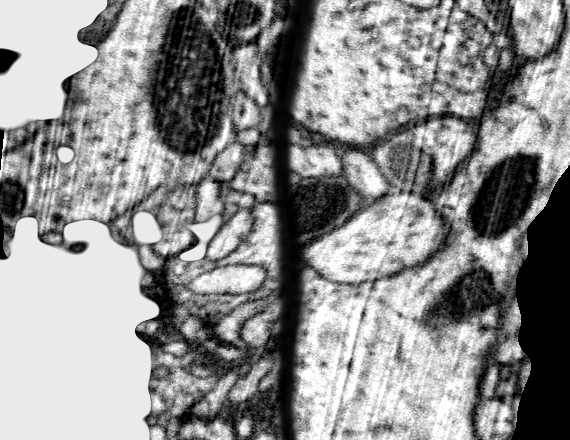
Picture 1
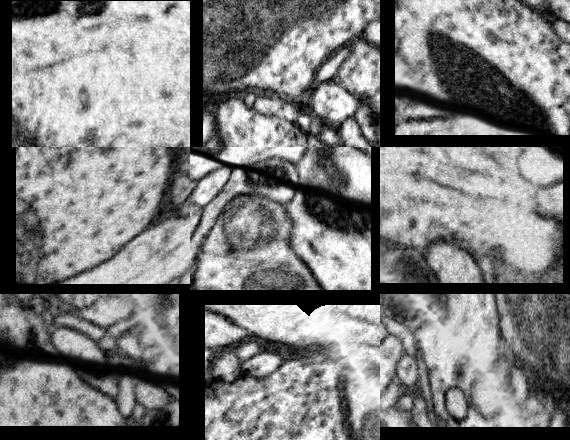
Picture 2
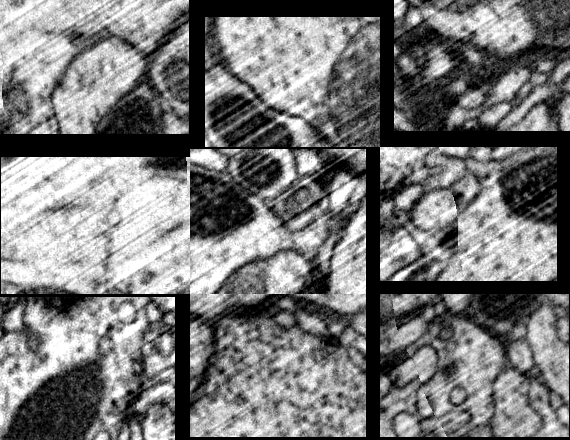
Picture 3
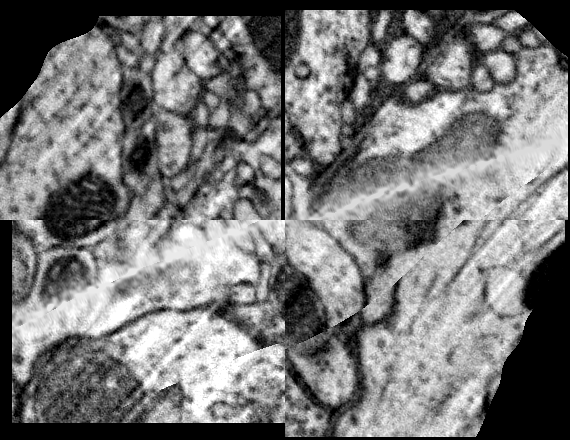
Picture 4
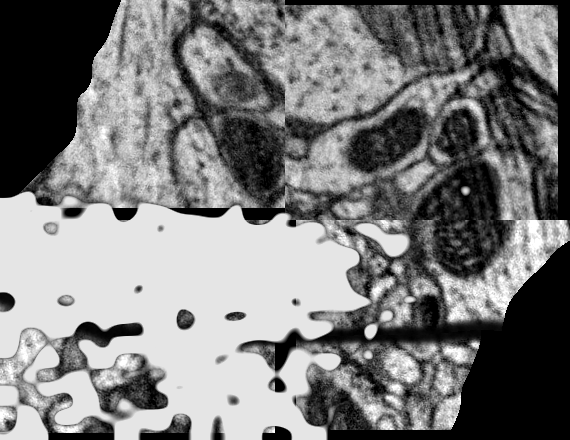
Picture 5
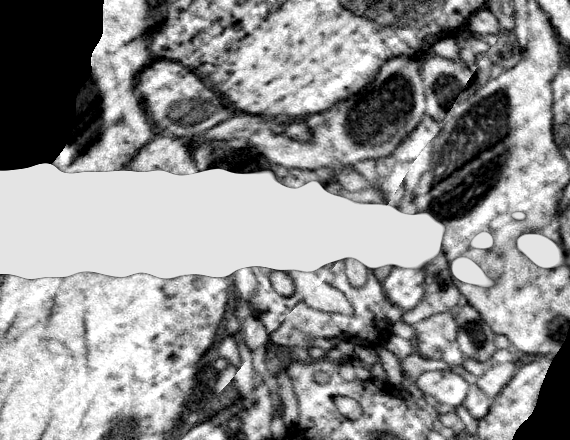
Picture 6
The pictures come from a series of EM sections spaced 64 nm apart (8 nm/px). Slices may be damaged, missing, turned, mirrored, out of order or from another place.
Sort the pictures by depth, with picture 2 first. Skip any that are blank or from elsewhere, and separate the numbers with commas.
2, 4, 5, 3, 6, 1

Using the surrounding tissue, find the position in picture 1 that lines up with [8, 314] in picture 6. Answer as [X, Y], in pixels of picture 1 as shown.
[461, 418]

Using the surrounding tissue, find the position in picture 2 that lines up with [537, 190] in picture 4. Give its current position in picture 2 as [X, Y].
[87, 89]

